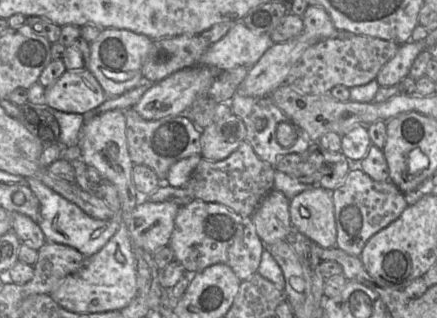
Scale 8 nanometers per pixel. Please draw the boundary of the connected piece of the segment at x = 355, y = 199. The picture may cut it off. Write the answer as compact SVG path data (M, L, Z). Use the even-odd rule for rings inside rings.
M352 162L345 181L332 191L332 200L337 230L336 247L353 256L359 256L367 241L395 221L408 206L405 193L391 181L375 181Z

